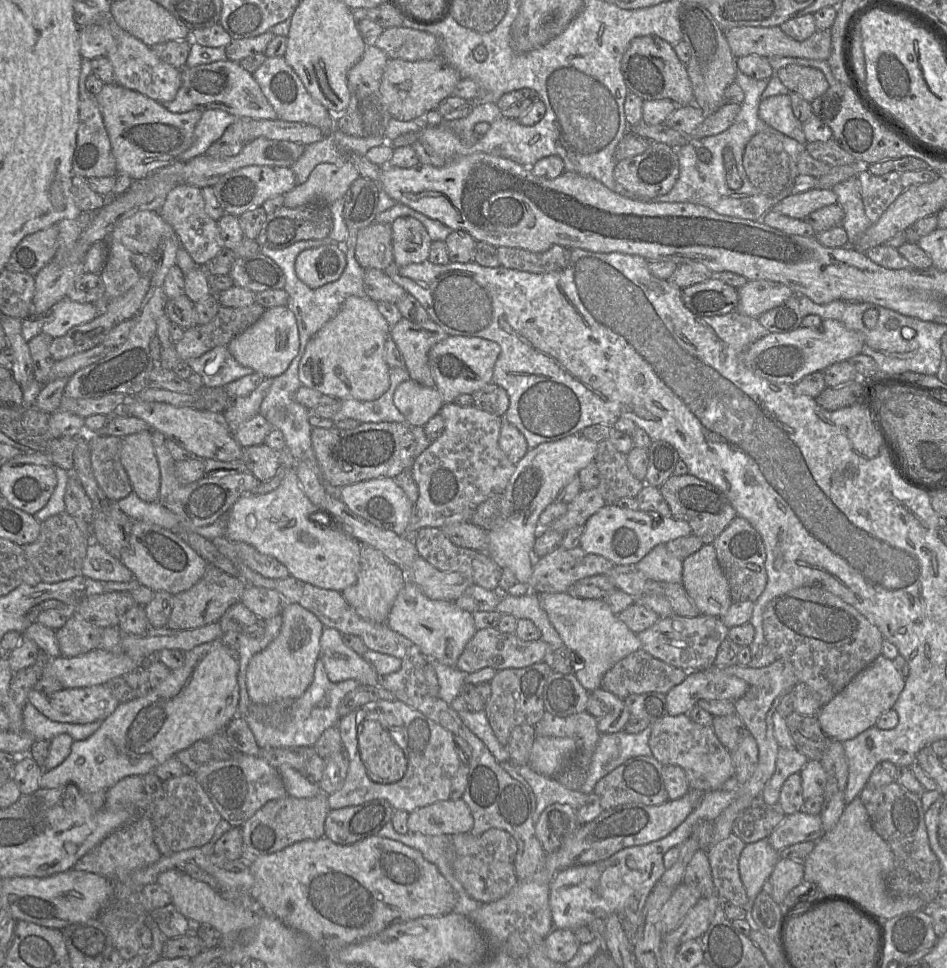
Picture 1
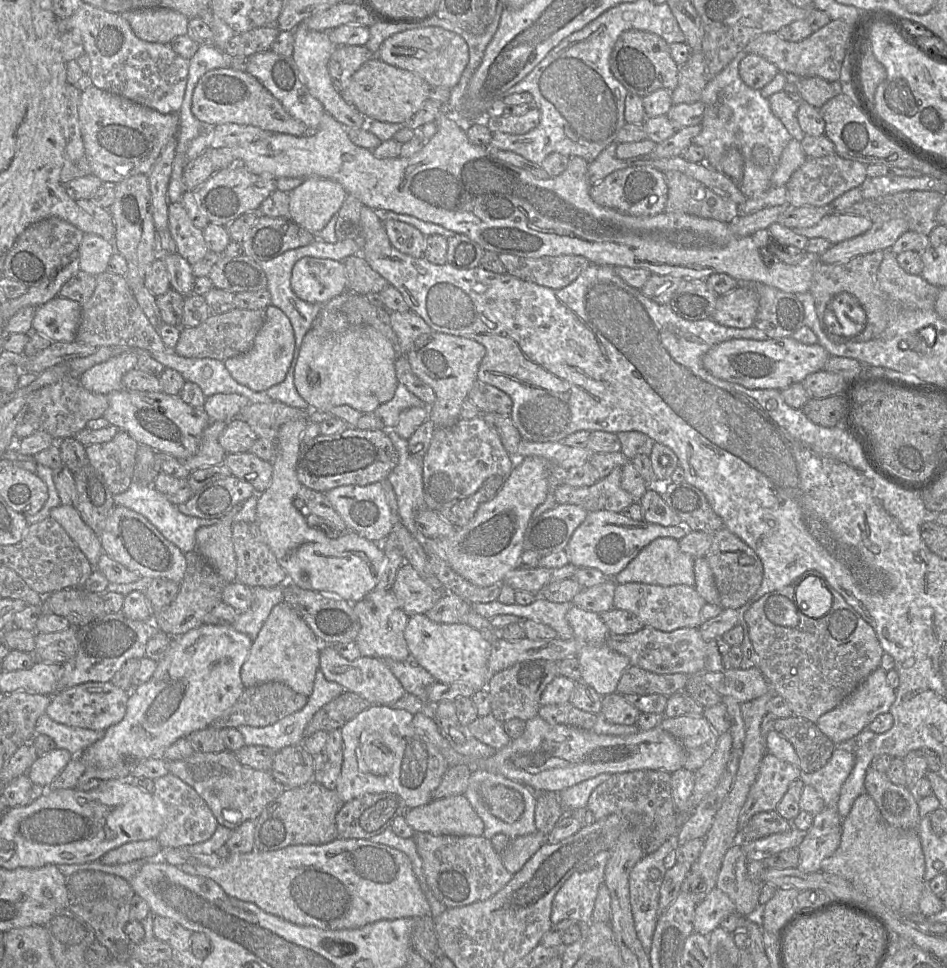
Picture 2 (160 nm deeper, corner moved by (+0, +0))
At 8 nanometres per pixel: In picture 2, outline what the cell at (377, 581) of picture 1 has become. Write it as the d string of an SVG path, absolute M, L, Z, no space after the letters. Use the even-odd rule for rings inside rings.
M376 590L353 603L353 610L360 622L360 630L355 643L362 657L381 660L406 661L411 658L404 638L409 615L399 606L393 591Z

